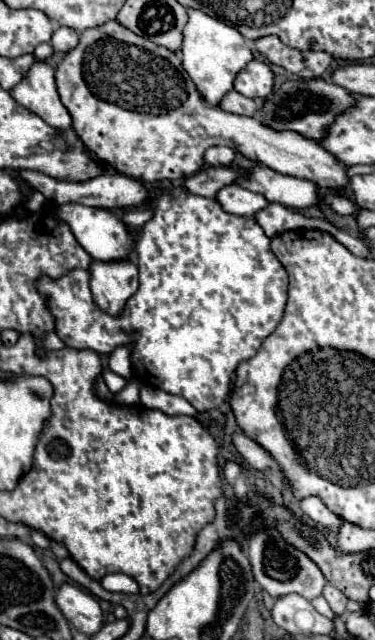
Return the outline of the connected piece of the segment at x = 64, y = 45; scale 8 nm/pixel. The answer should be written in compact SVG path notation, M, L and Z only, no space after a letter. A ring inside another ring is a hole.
M61 26L59 30L55 30L51 38L51 46L55 52L69 52L71 48L77 46L77 42L79 42L79 36L75 34L75 30L67 26Z

